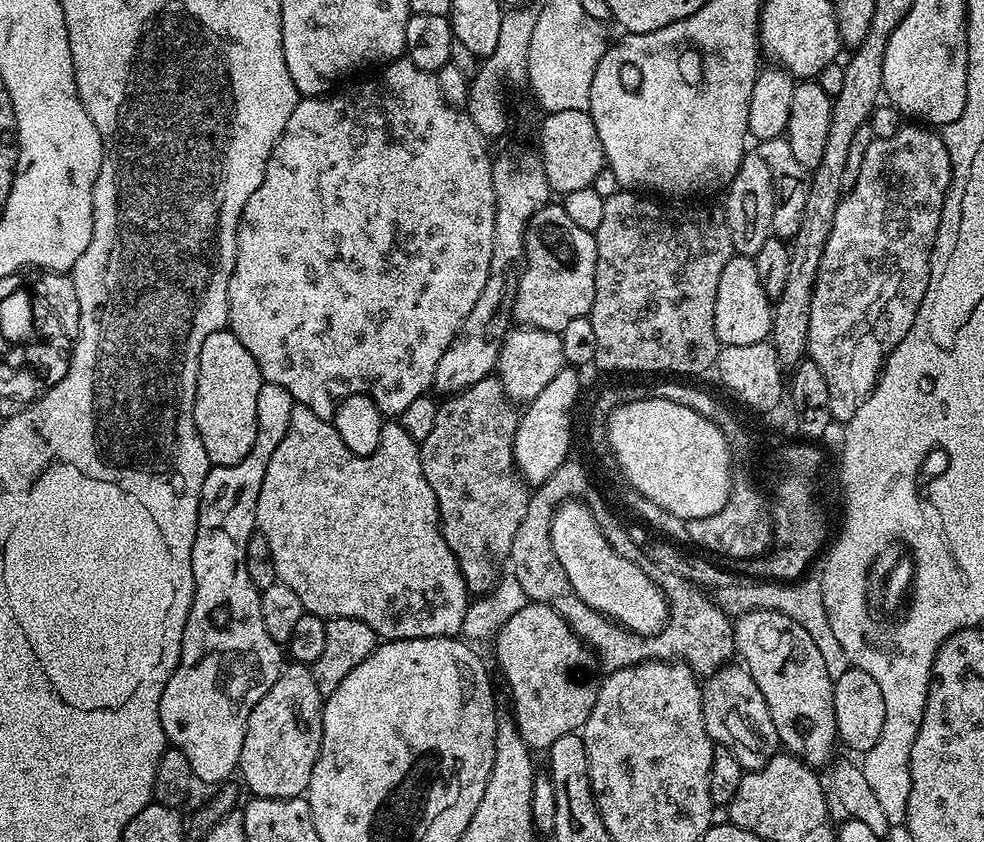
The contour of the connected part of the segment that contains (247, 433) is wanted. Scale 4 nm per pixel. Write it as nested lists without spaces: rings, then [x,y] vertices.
[[[231,330],[210,334],[210,338],[202,342],[202,354],[198,354],[194,422],[202,438],[202,446],[206,446],[209,465],[230,466],[242,462],[242,458],[250,454],[258,434],[258,390],[261,383],[258,362],[254,362],[250,350],[246,350],[246,346],[238,342],[238,338]]]

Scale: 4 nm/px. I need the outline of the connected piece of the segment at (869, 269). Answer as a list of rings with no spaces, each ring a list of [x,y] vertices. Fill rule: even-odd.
[[[901,126],[898,134],[890,134],[890,138],[882,138],[881,140],[873,138],[870,146],[866,146],[866,154],[862,158],[862,170],[858,174],[858,182],[854,182],[854,186],[847,189],[841,199],[838,206],[838,214],[834,214],[834,222],[836,224],[830,229],[830,238],[826,238],[826,250],[822,254],[822,266],[818,266],[818,282],[814,286],[814,298],[810,302],[808,356],[820,367],[822,374],[826,374],[826,390],[830,390],[830,414],[833,421],[836,422],[846,422],[850,418],[854,418],[854,414],[858,414],[858,406],[862,406],[862,402],[866,402],[866,398],[870,398],[870,394],[876,388],[876,382],[879,380],[881,372],[884,371],[884,363],[888,360],[888,355],[896,349],[898,342],[902,342],[902,338],[906,338],[910,326],[914,326],[914,318],[918,314],[920,303],[926,294],[926,286],[930,282],[932,251],[936,245],[936,235],[942,218],[942,206],[952,181],[952,163],[950,162],[948,147],[944,145],[943,135],[928,126],[916,127],[920,128]],[[863,228],[865,236],[864,252],[856,252],[853,254],[852,260],[848,260],[847,254],[840,252],[839,236],[841,234],[844,236],[856,236]],[[912,260],[917,260],[920,263],[920,277],[917,280],[916,272],[912,269]]]

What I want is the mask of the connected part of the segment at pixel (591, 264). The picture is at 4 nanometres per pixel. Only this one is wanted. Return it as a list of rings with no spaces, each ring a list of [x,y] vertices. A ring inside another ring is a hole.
[[[549,202],[544,207],[537,210],[535,214],[528,220],[528,225],[524,228],[524,258],[522,261],[522,267],[524,267],[524,273],[520,276],[520,281],[515,281],[514,295],[510,300],[510,312],[512,308],[512,316],[516,319],[517,325],[526,328],[541,328],[547,332],[561,332],[565,326],[570,322],[574,322],[574,318],[582,318],[588,316],[592,310],[592,303],[594,302],[594,274],[596,273],[596,238],[593,233],[582,230],[574,223],[566,214],[566,210],[559,203]]]

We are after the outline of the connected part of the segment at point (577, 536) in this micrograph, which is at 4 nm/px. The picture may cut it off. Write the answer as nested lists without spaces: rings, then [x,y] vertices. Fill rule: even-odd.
[[[564,501],[556,508],[551,520],[551,545],[575,593],[596,612],[636,635],[656,635],[666,626],[670,618],[667,595],[637,561],[622,558],[613,550],[583,501]]]

